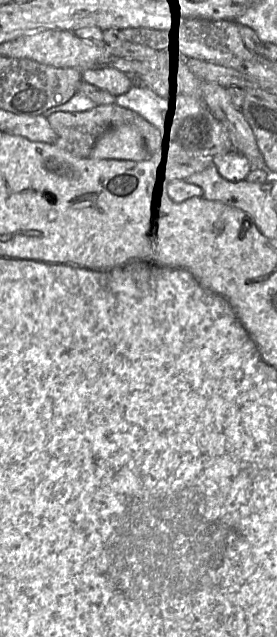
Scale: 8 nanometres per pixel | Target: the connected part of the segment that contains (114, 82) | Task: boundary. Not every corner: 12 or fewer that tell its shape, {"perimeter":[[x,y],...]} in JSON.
{"perimeter":[[111,67],[84,69],[81,81],[114,96],[133,86]]}

